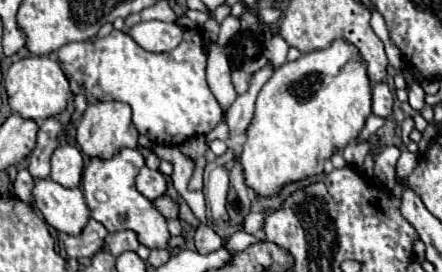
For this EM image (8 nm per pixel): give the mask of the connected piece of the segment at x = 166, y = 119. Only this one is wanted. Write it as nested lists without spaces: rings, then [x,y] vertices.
[[[112,31],[106,37],[68,43],[58,51],[64,71],[78,81],[86,101],[120,101],[130,105],[136,131],[160,145],[180,145],[186,137],[210,133],[224,113],[206,83],[206,47],[200,31],[184,31],[182,43],[170,53],[142,49],[128,33]]]

